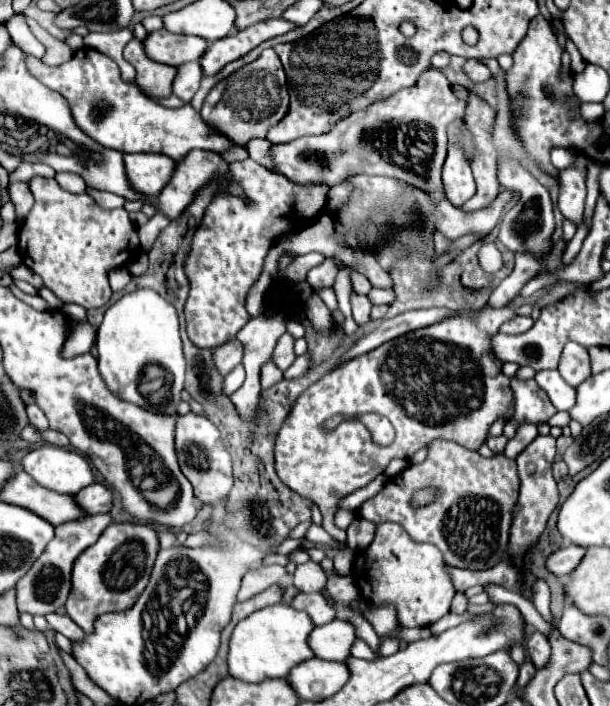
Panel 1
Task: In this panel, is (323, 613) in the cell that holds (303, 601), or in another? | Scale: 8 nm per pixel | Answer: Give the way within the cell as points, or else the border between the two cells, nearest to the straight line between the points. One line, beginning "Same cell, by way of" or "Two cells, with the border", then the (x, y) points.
Same cell, by way of (317, 599)

